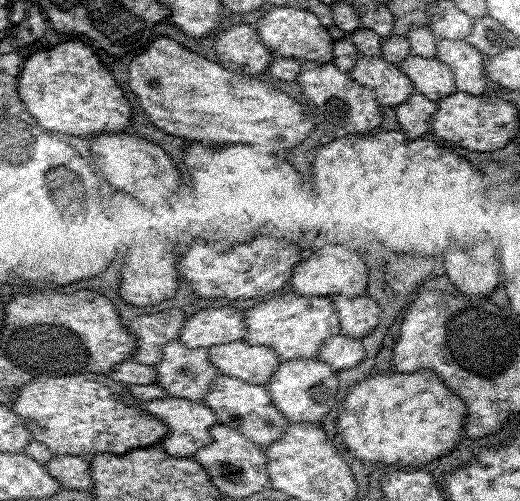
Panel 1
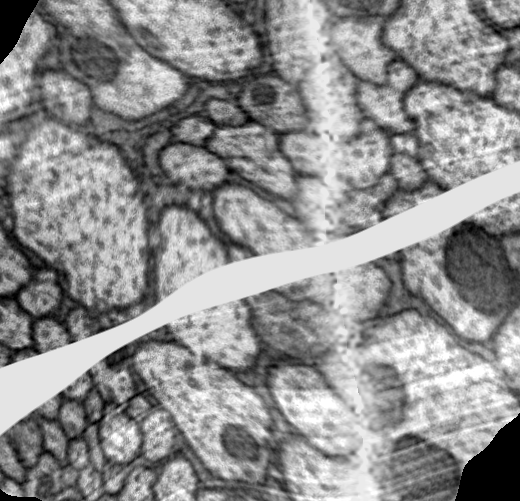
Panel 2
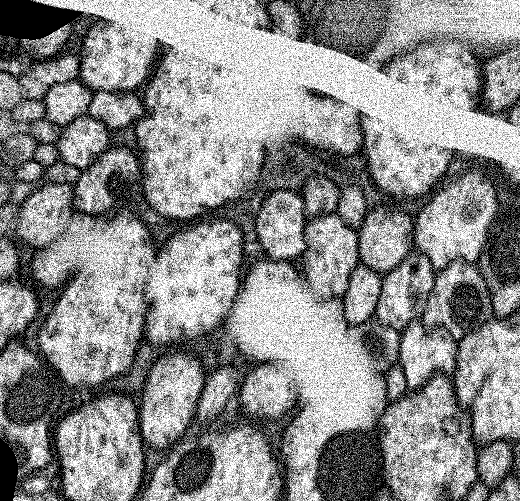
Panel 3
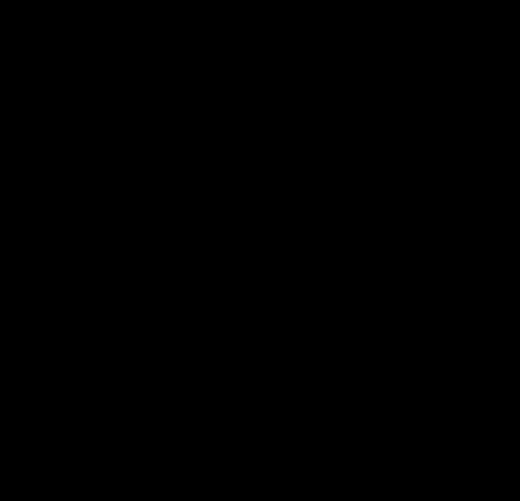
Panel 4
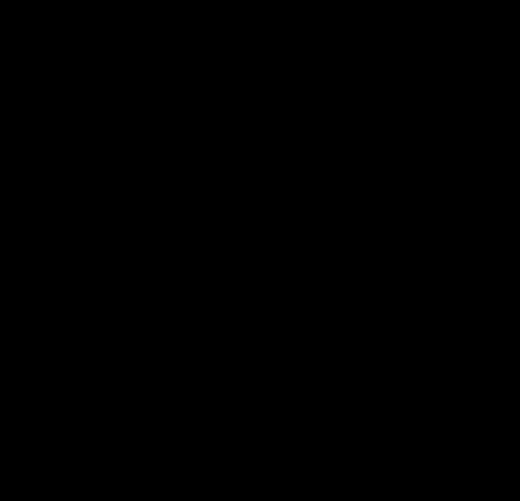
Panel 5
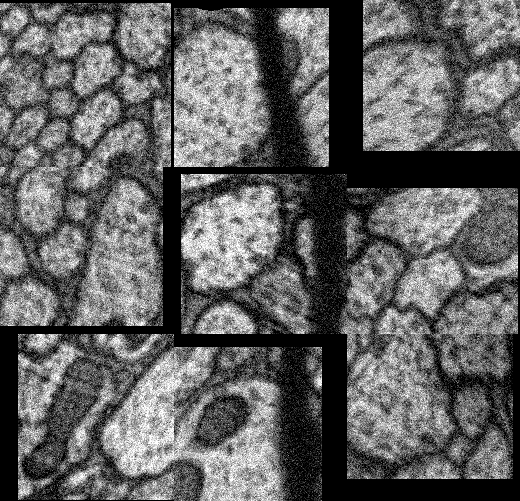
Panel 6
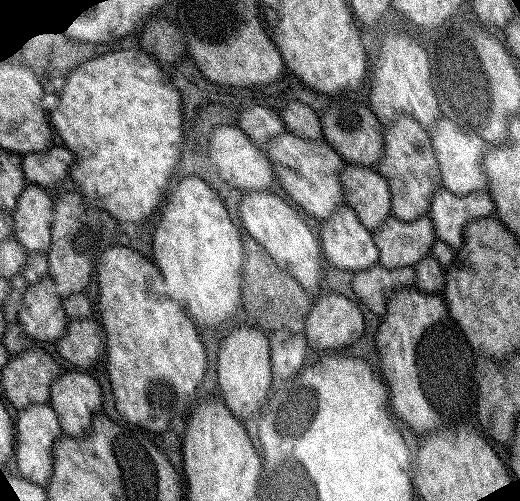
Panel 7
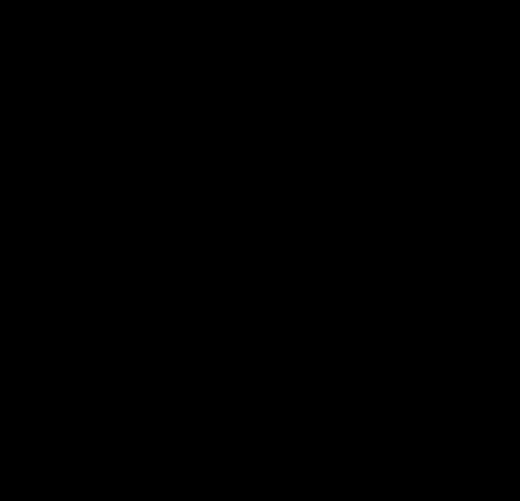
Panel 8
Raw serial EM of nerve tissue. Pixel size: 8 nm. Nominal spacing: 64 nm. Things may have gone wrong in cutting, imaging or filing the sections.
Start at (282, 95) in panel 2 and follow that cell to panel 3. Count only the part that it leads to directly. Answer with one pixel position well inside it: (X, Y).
(387, 237)

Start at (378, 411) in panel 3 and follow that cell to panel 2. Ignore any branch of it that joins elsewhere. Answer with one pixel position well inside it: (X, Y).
(410, 175)

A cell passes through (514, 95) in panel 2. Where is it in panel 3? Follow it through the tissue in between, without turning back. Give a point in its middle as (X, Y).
(496, 462)

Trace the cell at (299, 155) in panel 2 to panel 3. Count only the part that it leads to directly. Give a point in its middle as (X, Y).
(361, 301)

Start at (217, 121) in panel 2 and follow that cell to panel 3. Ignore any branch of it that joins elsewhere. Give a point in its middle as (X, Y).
(353, 211)

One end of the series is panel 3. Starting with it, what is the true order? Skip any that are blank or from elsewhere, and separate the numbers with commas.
3, 1, 6, 7, 2

